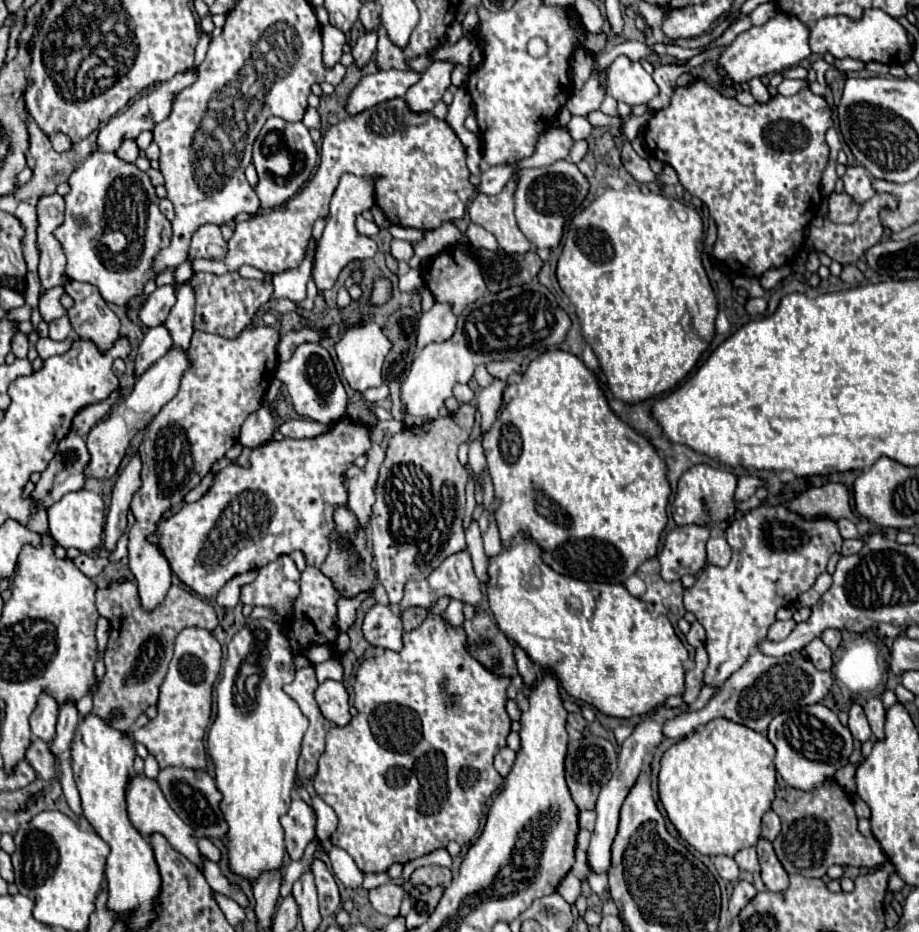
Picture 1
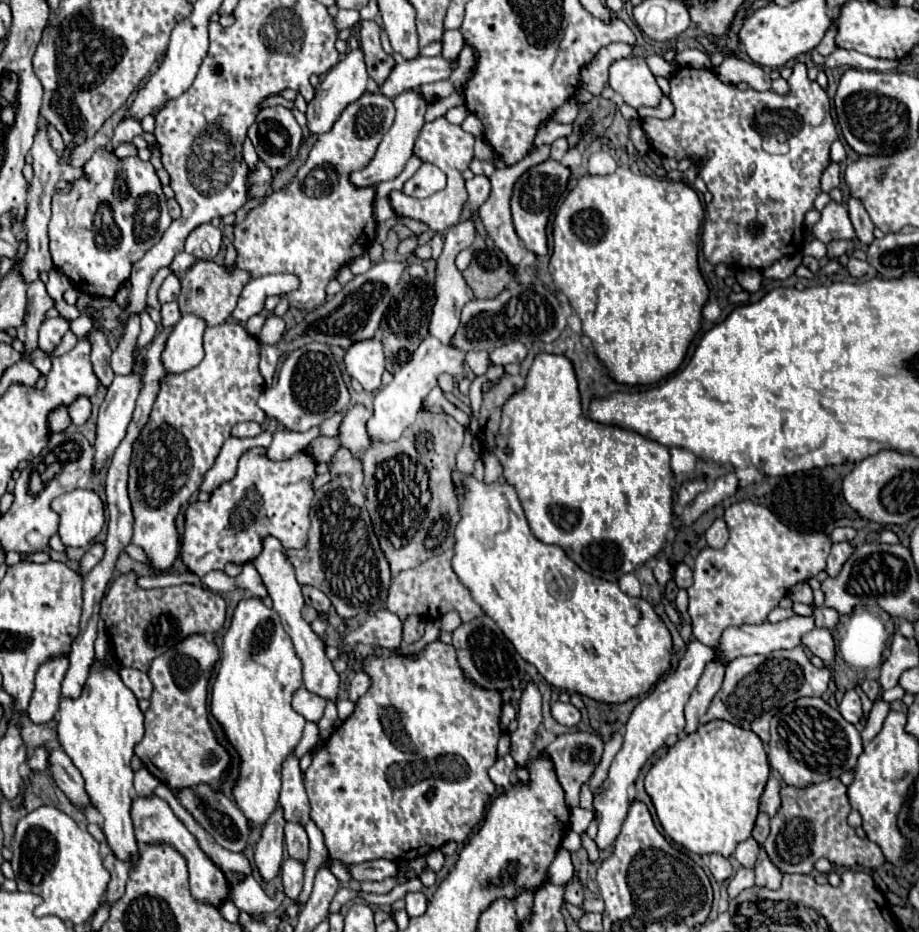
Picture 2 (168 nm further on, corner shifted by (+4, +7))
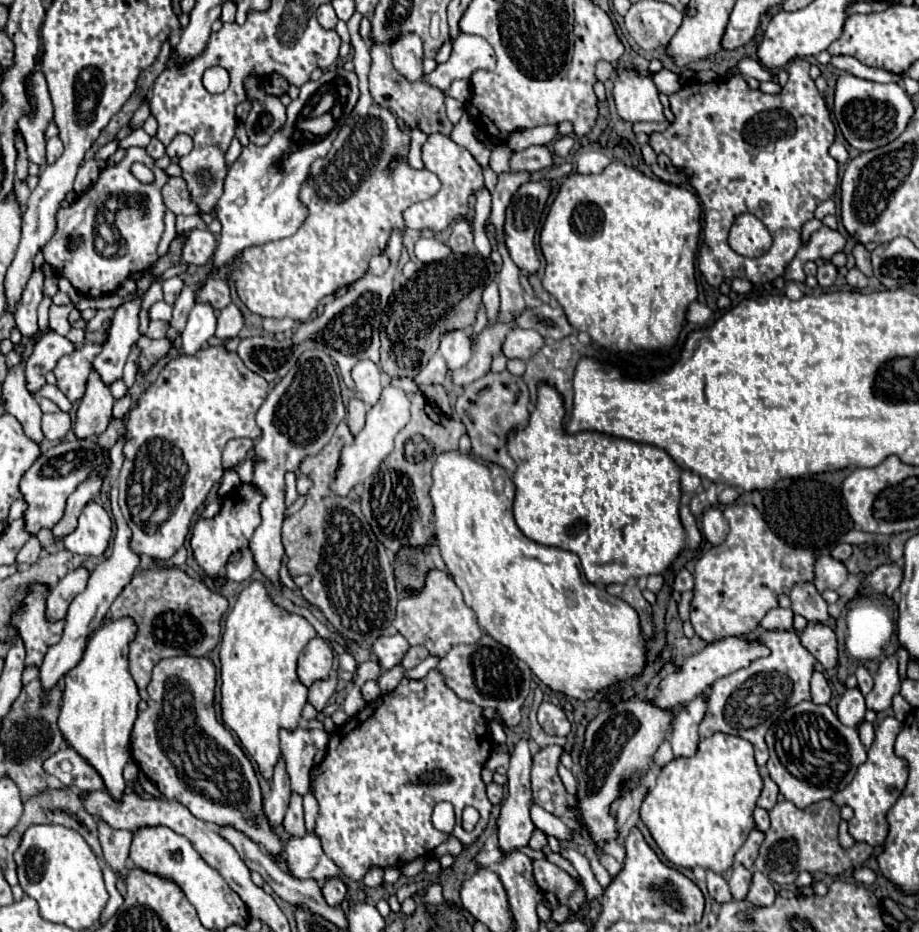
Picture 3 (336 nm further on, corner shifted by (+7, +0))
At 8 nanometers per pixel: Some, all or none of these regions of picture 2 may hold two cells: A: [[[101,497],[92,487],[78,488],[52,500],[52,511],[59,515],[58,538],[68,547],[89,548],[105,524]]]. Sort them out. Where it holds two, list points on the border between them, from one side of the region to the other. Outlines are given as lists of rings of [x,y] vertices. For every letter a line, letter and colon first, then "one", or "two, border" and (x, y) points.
A: one

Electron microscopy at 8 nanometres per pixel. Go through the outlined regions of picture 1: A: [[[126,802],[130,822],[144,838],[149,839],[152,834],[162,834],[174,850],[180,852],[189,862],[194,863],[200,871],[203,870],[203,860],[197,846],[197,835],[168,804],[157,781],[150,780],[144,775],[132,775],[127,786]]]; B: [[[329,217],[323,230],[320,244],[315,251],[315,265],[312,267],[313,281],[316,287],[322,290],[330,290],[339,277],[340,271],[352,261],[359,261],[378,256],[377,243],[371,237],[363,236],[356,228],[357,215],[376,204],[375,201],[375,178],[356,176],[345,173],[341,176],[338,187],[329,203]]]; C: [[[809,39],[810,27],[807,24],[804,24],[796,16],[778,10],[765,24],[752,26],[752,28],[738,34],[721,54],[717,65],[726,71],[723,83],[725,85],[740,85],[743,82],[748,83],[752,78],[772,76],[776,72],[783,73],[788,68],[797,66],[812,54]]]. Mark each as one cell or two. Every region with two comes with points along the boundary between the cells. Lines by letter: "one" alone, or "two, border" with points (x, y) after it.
A: one
B: one
C: one

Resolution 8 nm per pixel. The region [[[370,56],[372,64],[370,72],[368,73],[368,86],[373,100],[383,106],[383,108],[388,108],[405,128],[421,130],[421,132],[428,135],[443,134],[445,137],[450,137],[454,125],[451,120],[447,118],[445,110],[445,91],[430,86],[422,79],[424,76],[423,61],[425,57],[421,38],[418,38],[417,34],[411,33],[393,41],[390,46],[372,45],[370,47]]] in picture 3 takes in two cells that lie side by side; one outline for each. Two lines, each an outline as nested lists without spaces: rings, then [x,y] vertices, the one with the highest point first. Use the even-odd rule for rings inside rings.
[[[407,34],[390,44],[390,55],[395,68],[409,82],[419,82],[424,76],[424,46],[417,34]]]
[[[372,45],[370,47],[372,64],[368,73],[368,86],[371,97],[377,104],[388,108],[398,121],[410,130],[421,130],[425,134],[443,134],[450,137],[454,125],[447,118],[445,110],[445,91],[430,86],[423,79],[409,82],[395,68],[388,45]]]

